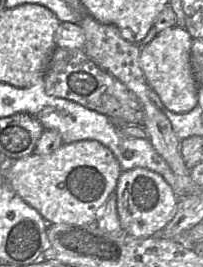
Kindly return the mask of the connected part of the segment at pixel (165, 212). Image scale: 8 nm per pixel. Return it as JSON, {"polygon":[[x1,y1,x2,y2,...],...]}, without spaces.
{"polygon":[[141,167,121,173,115,195,121,228,123,232,136,238,153,236,165,228,174,215,178,201,161,175]]}

